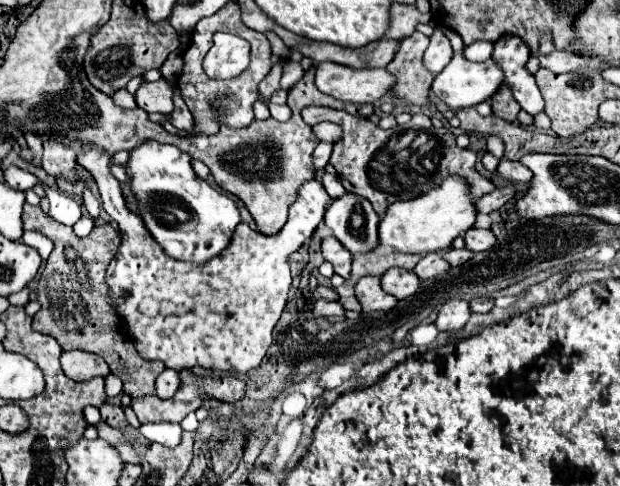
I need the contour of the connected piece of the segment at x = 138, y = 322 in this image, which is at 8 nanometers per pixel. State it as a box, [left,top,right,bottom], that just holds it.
[78,150,330,374]

